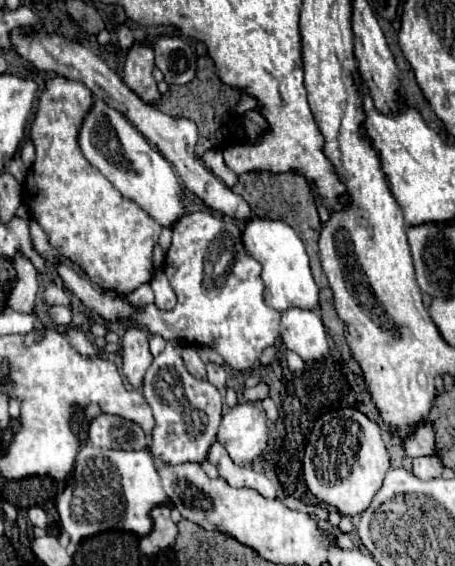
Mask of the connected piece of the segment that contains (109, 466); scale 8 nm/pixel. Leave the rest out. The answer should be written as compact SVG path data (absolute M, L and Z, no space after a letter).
M83 445L77 453L77 463L63 493L57 497L57 511L63 529L69 533L71 543L101 533L105 529L123 529L137 535L151 531L151 509L163 505L167 495L153 465L149 451L119 451L97 449Z

